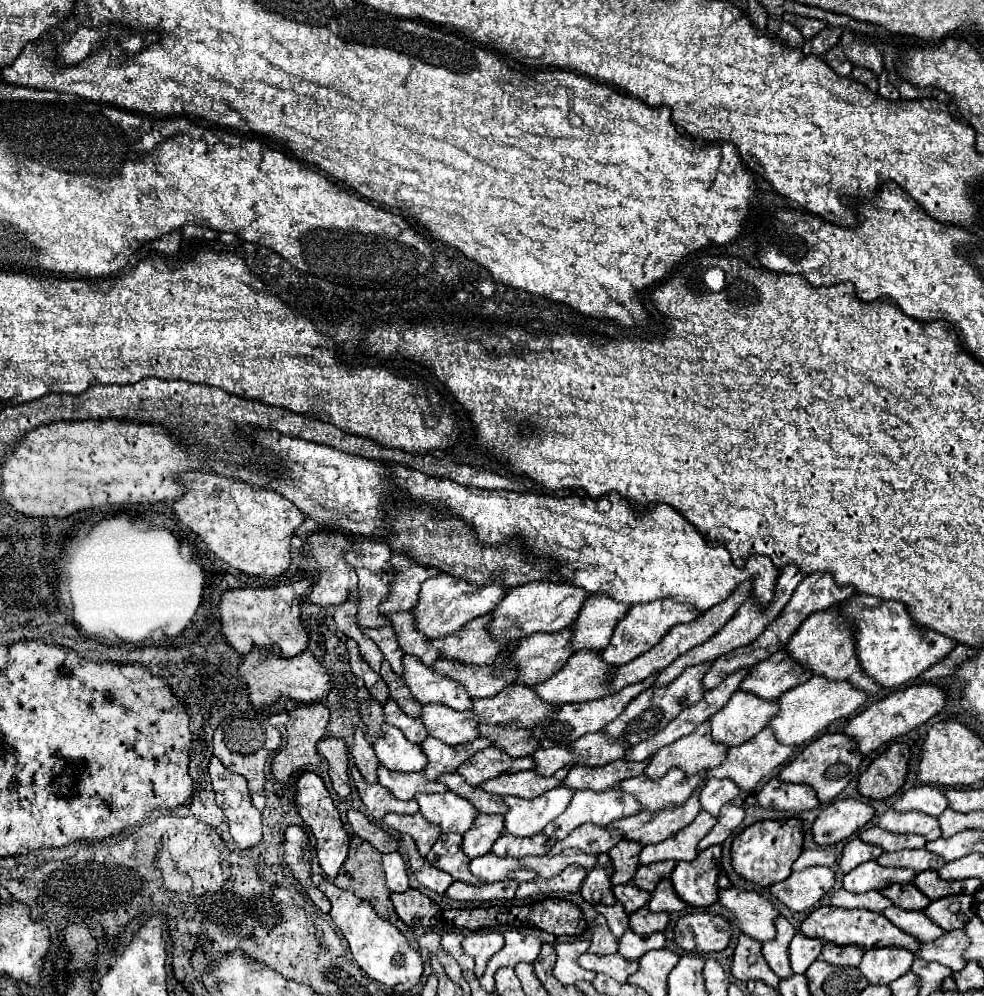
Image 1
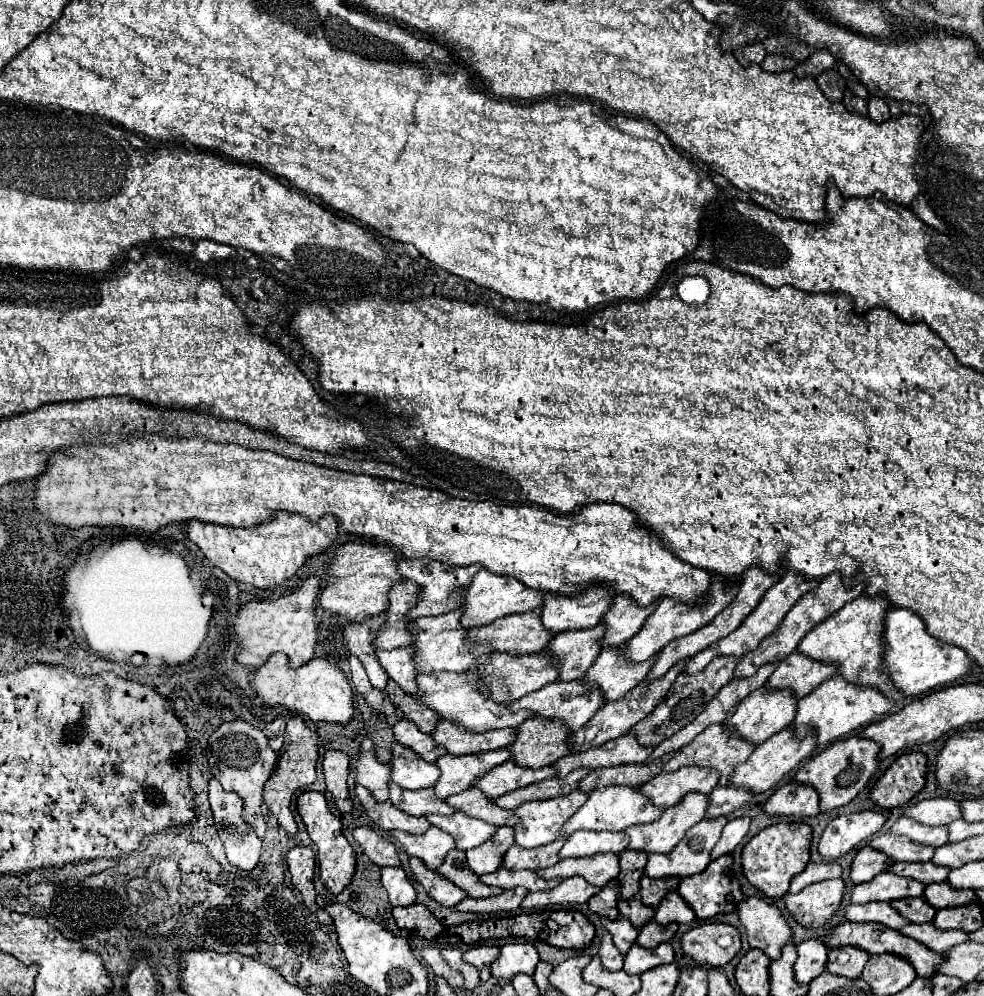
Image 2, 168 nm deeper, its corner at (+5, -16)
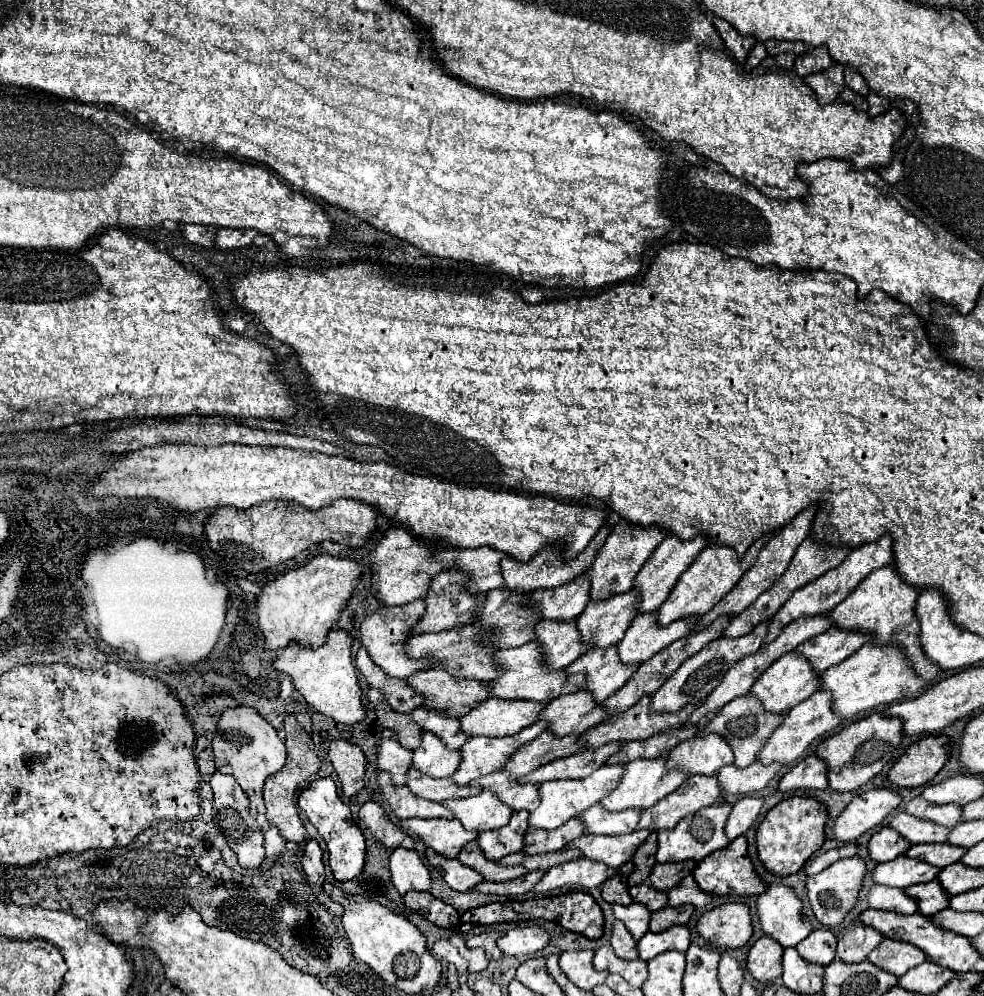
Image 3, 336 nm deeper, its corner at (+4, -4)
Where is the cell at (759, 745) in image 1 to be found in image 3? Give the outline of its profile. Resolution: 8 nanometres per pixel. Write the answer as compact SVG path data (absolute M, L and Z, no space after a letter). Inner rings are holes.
M817 690L811 698L807 698L805 702L801 702L799 706L795 706L795 708L789 710L789 714L785 716L783 724L775 728L775 732L771 734L771 738L767 740L767 744L759 750L757 760L761 764L765 764L765 766L769 766L773 762L777 762L777 764L791 764L791 762L795 762L807 750L807 746L813 740L817 740L823 734L831 732L839 724L841 724L841 720L837 720L833 716L833 710L829 708L829 696L825 696L825 692L821 692L821 690Z

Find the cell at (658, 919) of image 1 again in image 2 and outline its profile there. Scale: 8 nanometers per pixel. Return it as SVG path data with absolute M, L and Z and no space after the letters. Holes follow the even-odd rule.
M652 920L652 922L648 922L646 926L640 928L640 934L638 934L636 944L640 944L642 948L656 948L658 944L672 940L672 936L676 934L676 930L678 930L678 924L660 926L660 924L656 924Z

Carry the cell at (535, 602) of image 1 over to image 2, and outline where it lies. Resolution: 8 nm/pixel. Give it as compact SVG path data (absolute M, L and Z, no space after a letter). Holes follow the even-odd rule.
M596 584L596 588L588 588L584 596L552 596L544 594L542 606L542 624L554 634L566 630L594 628L600 622L600 616L608 612L608 604L612 604L614 596L604 592Z

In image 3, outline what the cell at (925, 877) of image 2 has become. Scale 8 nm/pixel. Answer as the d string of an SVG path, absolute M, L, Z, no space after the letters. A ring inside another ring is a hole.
M921 844L921 846L911 846L905 852L905 856L923 860L937 868L945 868L949 864L959 862L965 852L967 852L967 848L959 848L959 846L951 846L951 844Z

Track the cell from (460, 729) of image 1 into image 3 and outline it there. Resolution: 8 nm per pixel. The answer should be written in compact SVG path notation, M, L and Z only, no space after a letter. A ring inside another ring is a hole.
M483 700L481 704L477 704L467 716L463 716L461 722L461 730L467 736L513 736L519 730L523 730L525 726L531 726L537 722L539 710L545 708L543 704L525 704L525 700Z

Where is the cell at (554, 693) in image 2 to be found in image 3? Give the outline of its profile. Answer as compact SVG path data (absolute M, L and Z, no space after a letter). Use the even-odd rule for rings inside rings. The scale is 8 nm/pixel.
M603 648L597 652L585 652L579 660L565 668L567 674L585 674L581 692L591 692L593 700L601 704L605 698L615 694L637 668L625 668L617 660L617 648Z

